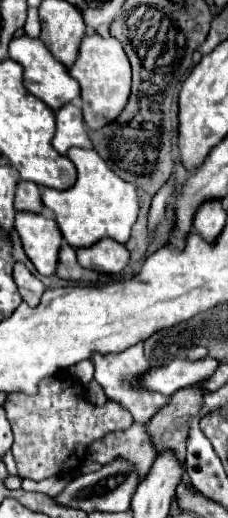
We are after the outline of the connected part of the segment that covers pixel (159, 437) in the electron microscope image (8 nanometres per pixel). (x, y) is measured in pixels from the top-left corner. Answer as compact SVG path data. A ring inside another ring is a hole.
M201 384L179 390L177 394L171 396L169 406L165 406L165 410L161 410L161 414L157 414L153 418L153 422L149 422L147 434L153 442L153 448L157 454L169 450L173 452L173 456L179 460L179 464L183 466L183 484L191 484L189 474L185 472L185 442L187 442L187 424L191 416L199 416L199 404L201 398L207 392L201 390Z

